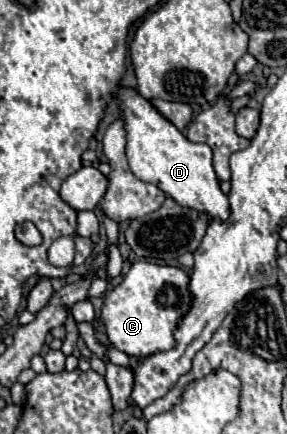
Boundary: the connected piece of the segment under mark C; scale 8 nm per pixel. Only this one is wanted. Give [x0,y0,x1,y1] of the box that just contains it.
[100,261,190,357]

